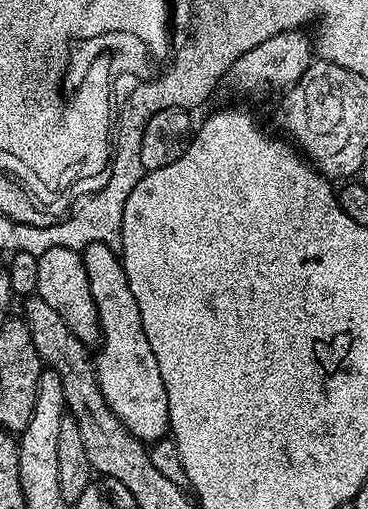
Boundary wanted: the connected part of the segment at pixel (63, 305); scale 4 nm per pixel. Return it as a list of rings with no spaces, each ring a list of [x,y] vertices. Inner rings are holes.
[[[55,246],[38,255],[37,263],[37,298],[46,302],[50,309],[54,309],[54,313],[62,317],[66,325],[70,326],[71,332],[85,346],[95,346],[100,340],[100,322],[81,252],[73,247]]]

